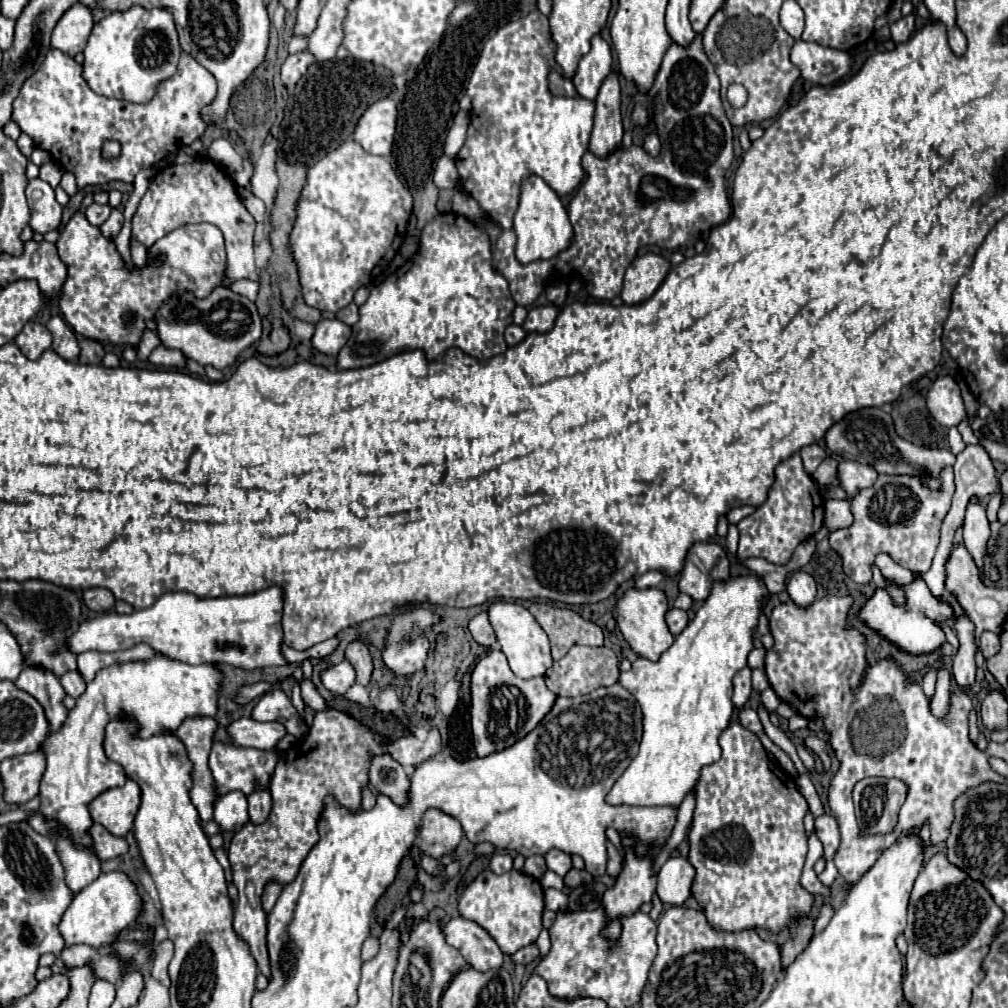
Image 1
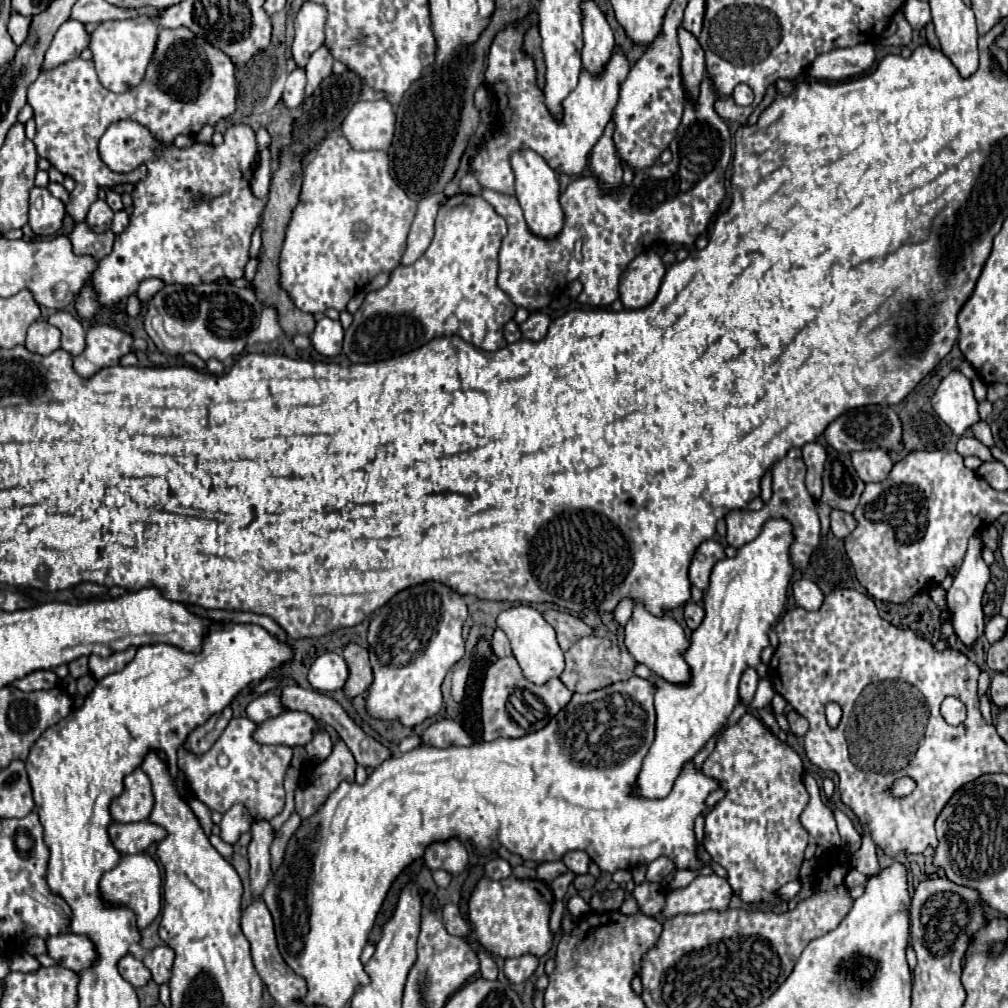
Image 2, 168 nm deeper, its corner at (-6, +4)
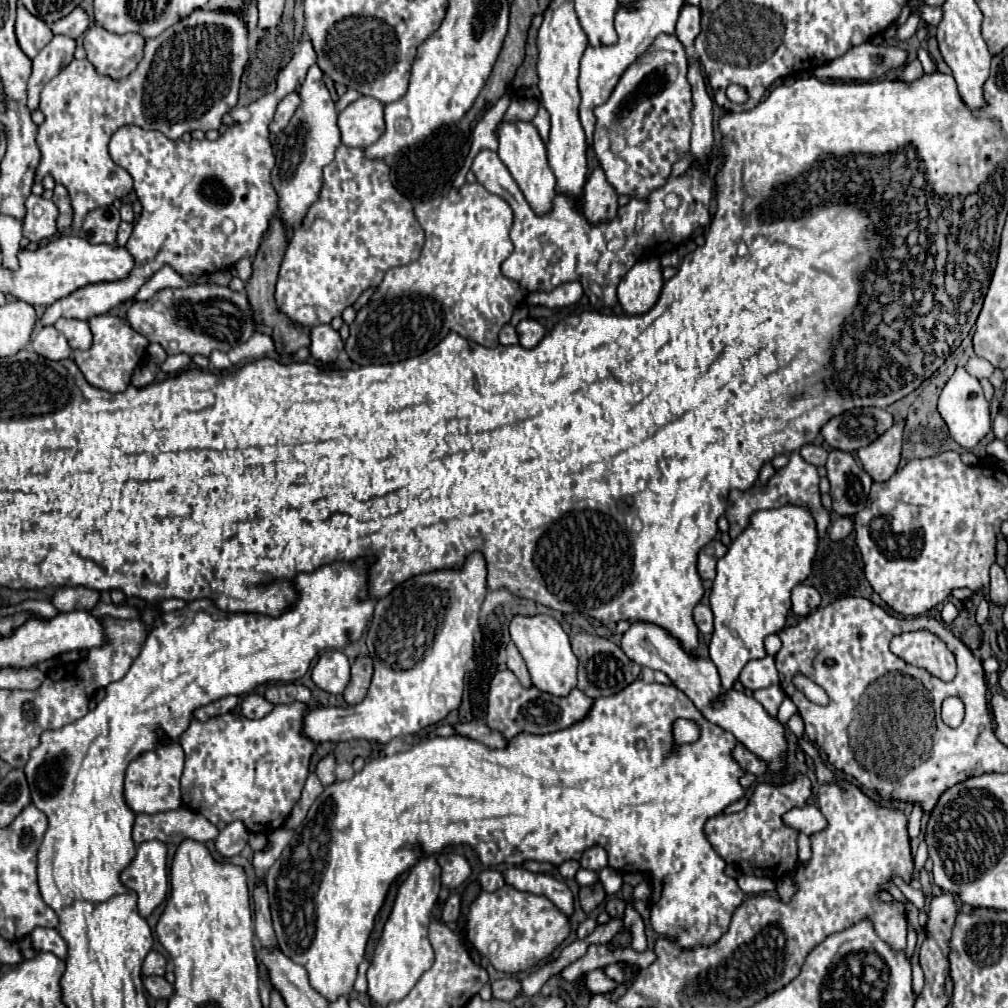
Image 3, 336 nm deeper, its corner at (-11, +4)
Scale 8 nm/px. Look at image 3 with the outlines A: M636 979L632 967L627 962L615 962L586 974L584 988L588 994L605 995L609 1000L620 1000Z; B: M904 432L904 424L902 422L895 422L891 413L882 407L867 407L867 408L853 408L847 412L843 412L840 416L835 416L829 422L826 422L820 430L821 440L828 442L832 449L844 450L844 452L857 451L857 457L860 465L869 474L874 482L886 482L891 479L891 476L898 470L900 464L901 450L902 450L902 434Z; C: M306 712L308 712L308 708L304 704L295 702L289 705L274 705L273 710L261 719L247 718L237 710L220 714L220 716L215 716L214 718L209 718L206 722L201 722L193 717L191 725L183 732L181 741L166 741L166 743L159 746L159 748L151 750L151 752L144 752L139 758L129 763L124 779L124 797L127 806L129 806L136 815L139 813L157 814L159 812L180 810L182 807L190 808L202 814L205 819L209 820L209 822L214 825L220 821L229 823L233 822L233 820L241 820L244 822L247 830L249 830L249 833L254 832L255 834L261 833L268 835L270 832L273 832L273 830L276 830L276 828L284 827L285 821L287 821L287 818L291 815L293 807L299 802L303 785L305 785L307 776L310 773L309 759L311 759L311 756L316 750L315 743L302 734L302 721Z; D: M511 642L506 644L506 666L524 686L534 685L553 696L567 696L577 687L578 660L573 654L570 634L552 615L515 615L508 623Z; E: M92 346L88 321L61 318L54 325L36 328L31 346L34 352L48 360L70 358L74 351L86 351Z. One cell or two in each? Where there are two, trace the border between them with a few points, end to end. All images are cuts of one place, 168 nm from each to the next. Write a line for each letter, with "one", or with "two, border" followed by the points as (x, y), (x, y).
A: two, border (602, 969), (614, 985), (603, 994)
B: two, border (897, 422), (877, 437), (857, 451)
C: two, border (181, 741), (179, 745), (184, 754), (183, 769), (179, 778), (182, 806)
D: two, border (511, 641), (525, 662), (532, 684)
E: two, border (54, 325), (65, 338), (73, 351)

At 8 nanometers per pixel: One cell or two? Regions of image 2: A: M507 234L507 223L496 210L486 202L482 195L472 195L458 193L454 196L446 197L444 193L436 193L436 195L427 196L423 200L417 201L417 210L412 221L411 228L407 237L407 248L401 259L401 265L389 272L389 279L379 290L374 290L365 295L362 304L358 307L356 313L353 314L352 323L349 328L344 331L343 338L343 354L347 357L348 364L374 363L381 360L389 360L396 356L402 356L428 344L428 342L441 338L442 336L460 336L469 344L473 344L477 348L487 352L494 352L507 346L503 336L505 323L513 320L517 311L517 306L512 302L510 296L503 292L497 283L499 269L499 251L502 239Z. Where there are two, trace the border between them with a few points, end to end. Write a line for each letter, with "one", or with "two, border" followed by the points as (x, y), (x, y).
A: two, border (447, 197), (439, 205), (434, 221), (434, 232), (426, 249), (412, 263), (401, 265)

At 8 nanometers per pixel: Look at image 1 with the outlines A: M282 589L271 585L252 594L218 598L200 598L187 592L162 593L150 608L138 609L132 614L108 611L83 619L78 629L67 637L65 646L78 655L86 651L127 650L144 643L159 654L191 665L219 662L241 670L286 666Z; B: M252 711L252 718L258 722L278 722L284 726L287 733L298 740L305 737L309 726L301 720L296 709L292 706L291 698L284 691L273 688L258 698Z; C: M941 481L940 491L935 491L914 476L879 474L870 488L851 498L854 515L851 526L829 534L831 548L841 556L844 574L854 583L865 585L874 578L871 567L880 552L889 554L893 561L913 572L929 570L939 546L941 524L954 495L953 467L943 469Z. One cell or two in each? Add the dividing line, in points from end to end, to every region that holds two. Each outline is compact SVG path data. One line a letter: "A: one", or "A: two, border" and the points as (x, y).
A: one
B: one
C: one

